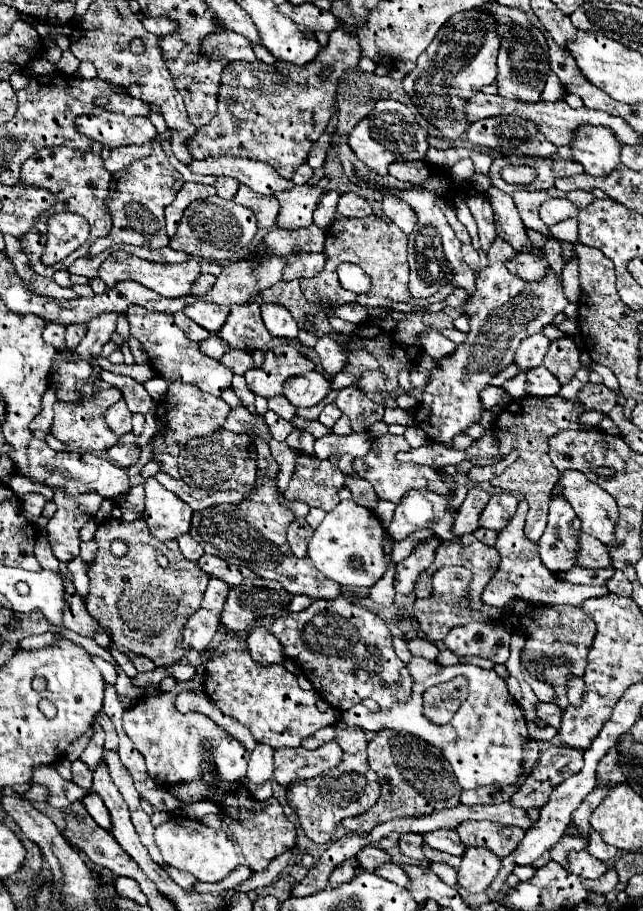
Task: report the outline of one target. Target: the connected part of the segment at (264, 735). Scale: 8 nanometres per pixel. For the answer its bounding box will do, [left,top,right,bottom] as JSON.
[205,631,341,749]

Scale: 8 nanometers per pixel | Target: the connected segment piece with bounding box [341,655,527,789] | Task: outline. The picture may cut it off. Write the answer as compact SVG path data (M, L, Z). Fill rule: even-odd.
M411 657L411 661L407 663L407 669L411 673L411 677L415 679L413 683L413 697L401 707L401 705L395 705L391 713L387 711L369 711L367 707L363 707L361 703L351 707L351 709L342 713L341 720L349 727L357 725L365 731L381 731L381 729L395 729L395 731L409 731L421 739L425 739L427 743L439 747L445 755L445 759L453 765L453 771L455 771L455 777L459 781L459 785L463 789L475 789L475 787L481 787L481 785L501 785L501 787L507 787L507 785L517 785L519 777L521 777L521 751L523 751L523 741L527 741L527 723L525 723L525 717L521 713L521 707L517 705L517 701L509 695L507 691L507 685L505 681L497 675L495 669L481 669L477 665L451 665L451 667L443 667L435 661L429 661L429 659L423 659L423 657ZM457 675L465 675L469 679L469 697L467 701L459 707L459 711L455 713L453 721L445 723L445 725L437 725L433 721L429 721L427 717L423 717L423 693L425 689L437 685L437 683L443 683L443 681L449 681Z

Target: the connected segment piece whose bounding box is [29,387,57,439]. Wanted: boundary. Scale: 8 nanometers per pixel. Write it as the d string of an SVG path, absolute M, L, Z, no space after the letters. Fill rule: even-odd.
M49 387L43 395L43 403L41 403L41 413L31 421L31 431L37 439L47 439L47 433L49 433L49 427L53 423L53 403L57 401L55 397L55 391Z

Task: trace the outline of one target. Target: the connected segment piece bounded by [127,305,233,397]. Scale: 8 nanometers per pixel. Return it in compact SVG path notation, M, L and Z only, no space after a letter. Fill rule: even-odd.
M131 305L127 309L127 319L131 325L131 337L141 341L141 345L145 347L145 351L149 355L151 367L167 383L181 381L187 385L195 385L201 391L207 391L215 397L219 397L225 389L231 387L233 371L229 367L223 367L223 363L219 363L217 359L203 355L199 351L199 343L187 339L187 335L183 335L183 331L175 325L173 315L161 313L161 311L149 311L149 309L139 307L139 305Z

